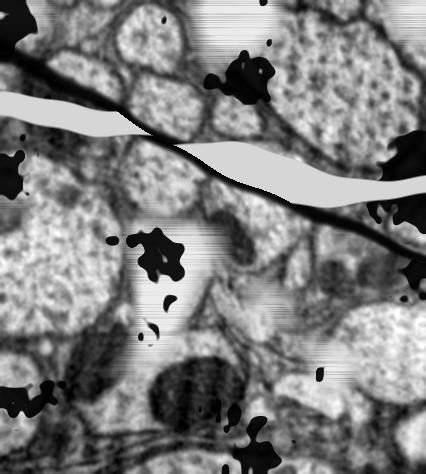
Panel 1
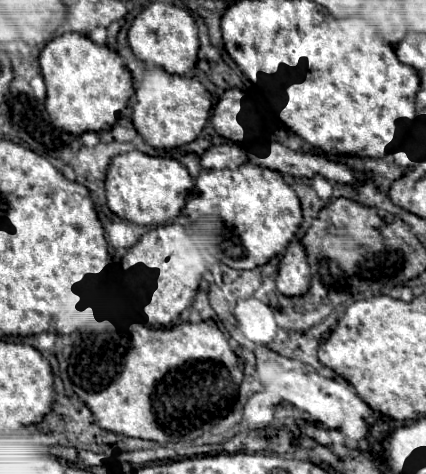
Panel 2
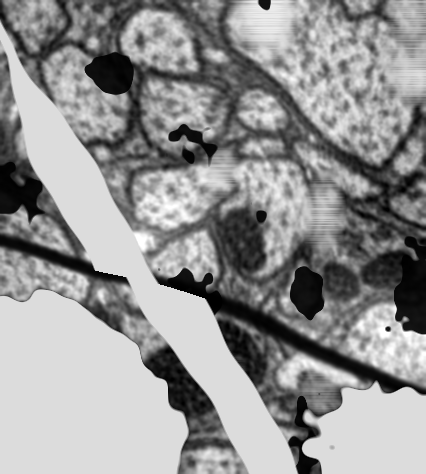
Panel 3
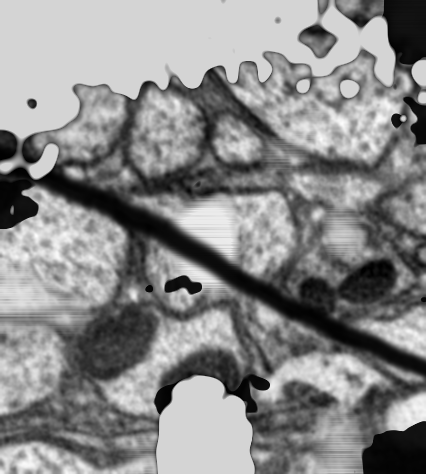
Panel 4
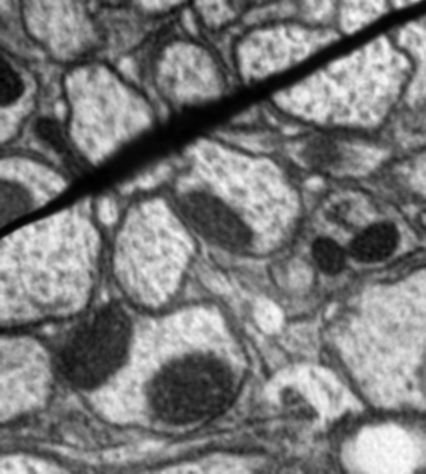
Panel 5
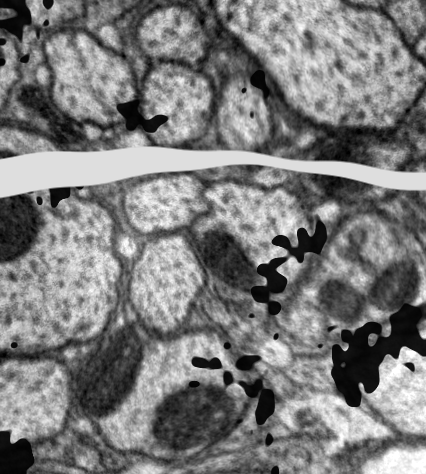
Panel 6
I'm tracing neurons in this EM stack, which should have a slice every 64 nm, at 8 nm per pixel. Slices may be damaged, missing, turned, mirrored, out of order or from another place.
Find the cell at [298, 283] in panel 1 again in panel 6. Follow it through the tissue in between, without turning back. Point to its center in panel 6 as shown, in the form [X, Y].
[305, 326]

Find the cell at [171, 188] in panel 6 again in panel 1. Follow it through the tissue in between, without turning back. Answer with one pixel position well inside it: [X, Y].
[160, 175]

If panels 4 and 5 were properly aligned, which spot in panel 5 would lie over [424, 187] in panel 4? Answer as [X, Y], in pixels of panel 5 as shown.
[425, 156]

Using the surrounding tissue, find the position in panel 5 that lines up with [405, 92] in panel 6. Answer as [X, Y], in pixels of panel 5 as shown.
[389, 86]

